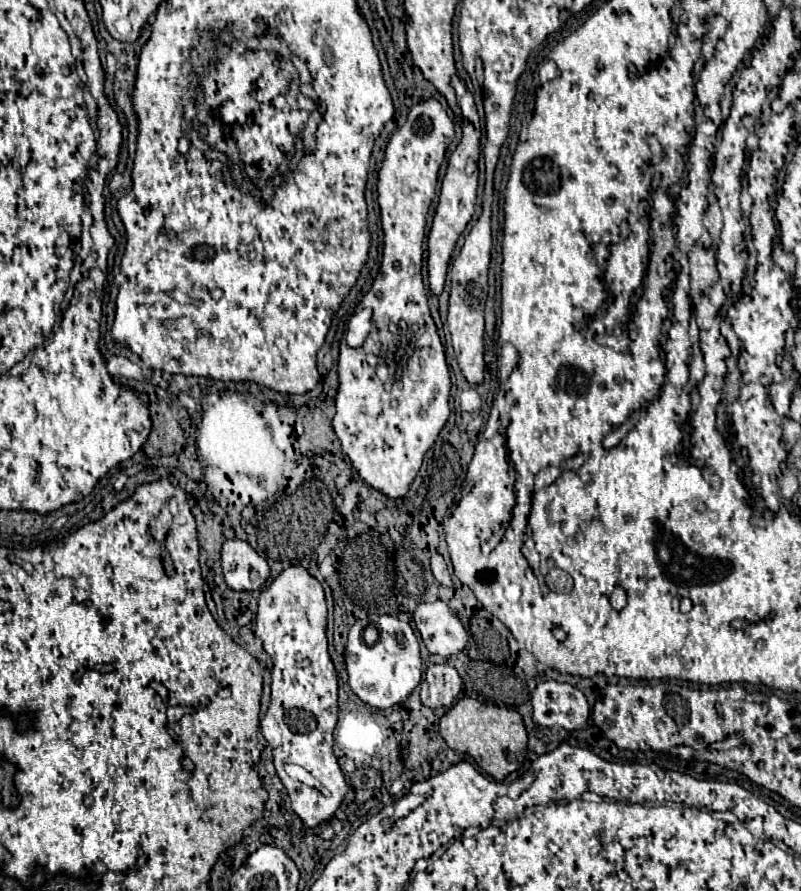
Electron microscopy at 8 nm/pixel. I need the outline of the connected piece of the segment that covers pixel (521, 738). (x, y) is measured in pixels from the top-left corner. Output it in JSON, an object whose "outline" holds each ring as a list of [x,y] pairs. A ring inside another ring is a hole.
{"outline":[[[473,698],[457,700],[439,720],[439,732],[451,750],[469,754],[479,768],[483,768],[495,780],[503,780],[517,770],[523,760],[523,752],[527,750],[527,732],[517,710],[499,708]]]}

